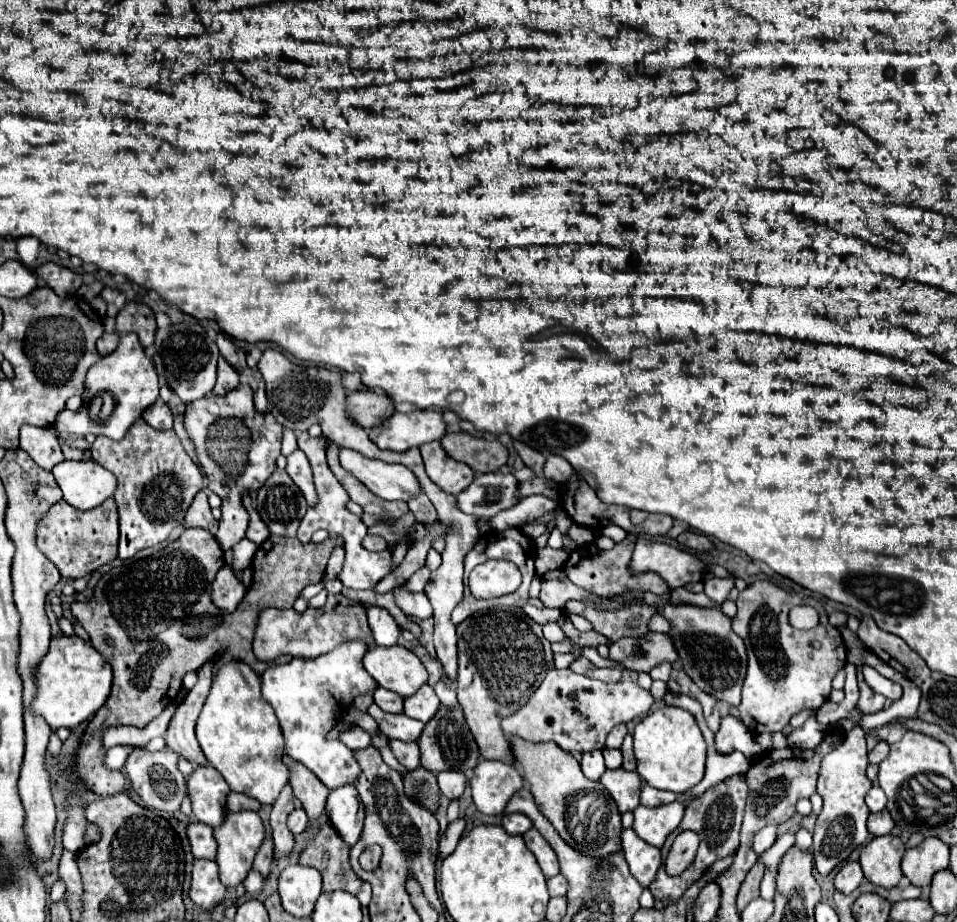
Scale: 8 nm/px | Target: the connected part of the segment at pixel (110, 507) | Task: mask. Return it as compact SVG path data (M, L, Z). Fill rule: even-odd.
M115 499L103 501L103 505L79 511L67 501L55 503L49 513L39 521L37 527L37 547L57 565L63 577L85 577L97 571L101 565L117 559L117 541L119 541L119 513Z

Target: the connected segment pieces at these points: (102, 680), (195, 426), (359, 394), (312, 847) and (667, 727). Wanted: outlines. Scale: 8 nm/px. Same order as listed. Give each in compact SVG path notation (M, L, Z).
M67 635L53 637L45 659L41 659L41 663L35 669L35 687L37 687L37 693L31 701L31 713L43 717L53 731L59 727L73 729L79 723L93 717L95 711L105 703L109 689L111 689L111 665L93 649L91 643L83 641L81 637L75 637L75 635L73 637L67 637Z
M241 385L229 391L229 395L207 395L205 399L197 399L197 403L187 403L183 423L195 447L199 465L207 475L207 489L223 499L217 541L223 549L229 549L245 537L249 523L249 513L241 501L243 491L259 489L277 469L275 459L281 455L283 427L271 411L261 415L255 409L253 389L249 385Z
M371 389L355 391L347 395L347 413L361 427L371 429L381 425L389 415L395 413L395 403L385 393Z
M323 825L301 853L299 863L313 867L323 877L323 891L347 891L357 895L361 879L349 867L349 845L331 825Z
M665 705L641 719L633 733L639 775L655 789L685 793L695 787L705 773L705 739L697 719L675 705Z

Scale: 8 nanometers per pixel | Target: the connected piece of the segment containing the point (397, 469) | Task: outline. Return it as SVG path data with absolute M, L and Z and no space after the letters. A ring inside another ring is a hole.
M341 449L341 465L381 499L409 501L411 497L423 493L417 477L405 465L367 459L353 449Z

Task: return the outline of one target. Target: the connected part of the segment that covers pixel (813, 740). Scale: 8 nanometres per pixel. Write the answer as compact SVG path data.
M809 719L803 727L791 729L791 733L787 735L787 743L789 747L799 747L799 749L813 749L825 735L825 729L815 721Z

